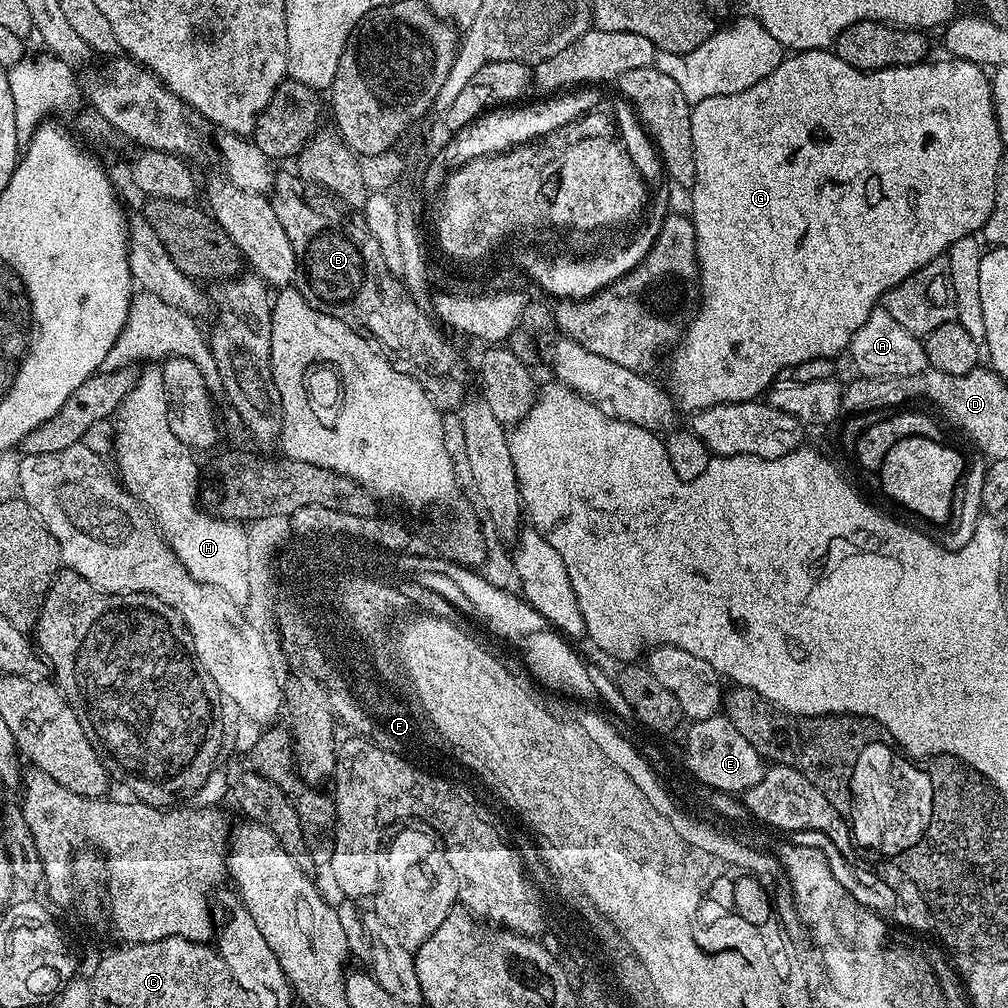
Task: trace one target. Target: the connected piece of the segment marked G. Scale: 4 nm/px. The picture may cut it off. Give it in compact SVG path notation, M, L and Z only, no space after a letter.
M815 48L814 50L806 50L805 52L792 52L785 55L784 61L770 75L762 78L762 82L754 82L754 86L750 86L746 90L738 90L738 94L718 94L714 98L702 98L702 102L692 105L690 138L692 139L694 162L696 163L696 180L690 185L690 192L692 192L692 212L690 211L690 219L694 226L694 234L696 235L698 307L695 309L684 335L680 337L680 343L671 349L670 357L672 356L672 361L668 364L669 385L667 384L673 401L683 411L685 408L688 414L695 414L700 409L709 408L715 404L737 404L743 400L755 400L763 397L768 389L772 387L777 377L783 374L788 368L795 366L795 364L801 364L814 358L839 357L839 352L843 348L845 351L851 345L852 335L858 330L858 326L862 326L862 322L866 322L866 318L883 301L884 293L891 290L894 286L898 286L898 282L910 278L910 274L914 274L914 270L922 270L922 266L926 266L934 258L945 255L948 247L954 242L958 242L958 238L976 236L983 229L984 223L988 221L990 214L994 210L996 179L998 178L998 170L1000 169L1000 159L1006 155L1006 146L998 134L998 122L996 121L996 111L994 110L994 102L992 101L992 82L989 73L979 64L955 58L943 59L936 60L933 64L921 62L919 64L911 64L910 66L902 66L901 68L883 68L877 72L863 72L854 66L850 66L850 62L842 62L842 58L838 58L835 51L832 50Z

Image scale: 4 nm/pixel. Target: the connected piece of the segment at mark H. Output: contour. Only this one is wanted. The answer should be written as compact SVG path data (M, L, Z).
M159 371L149 376L141 375L134 390L122 402L114 417L114 456L119 479L128 493L145 508L156 523L160 536L168 544L168 549L186 566L186 570L198 582L212 584L225 590L232 580L244 580L244 530L245 525L235 520L222 520L202 510L198 497L202 487L202 468L196 465L193 449L187 448L178 438L174 438L174 430L170 430L168 417L168 395Z

